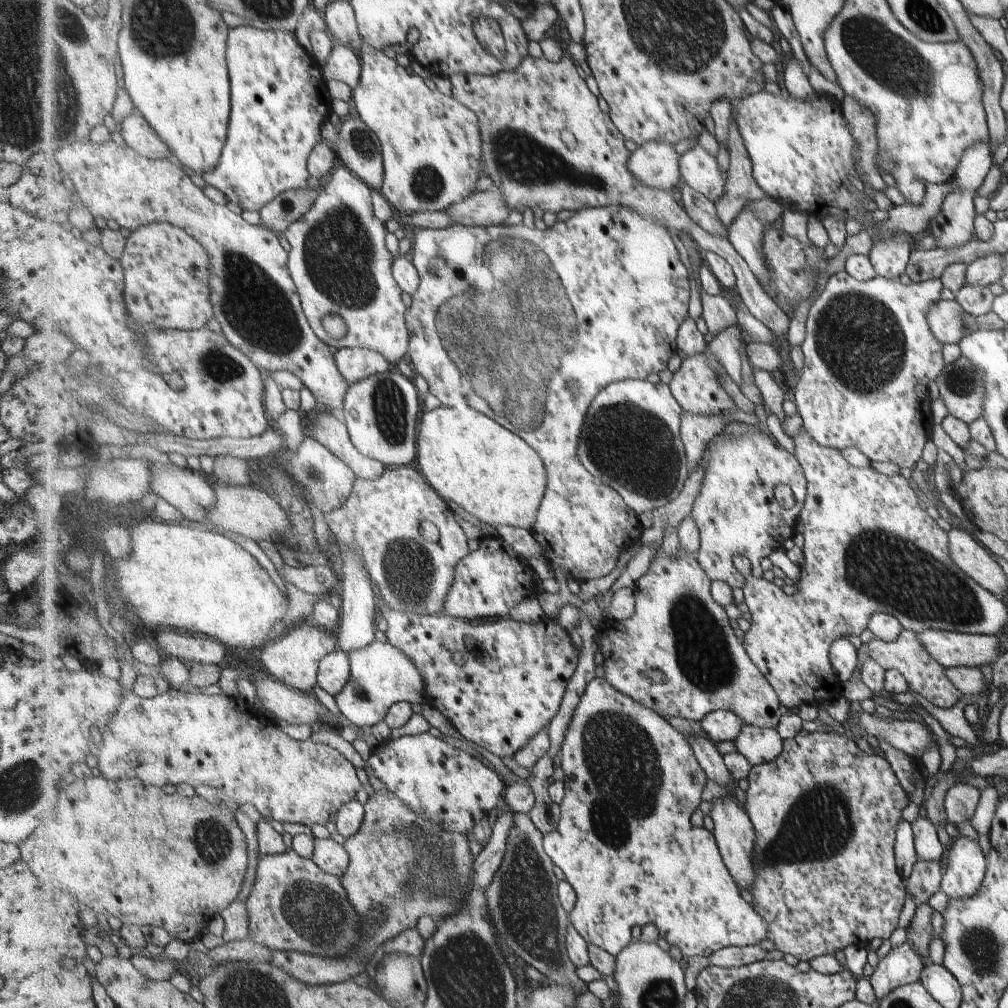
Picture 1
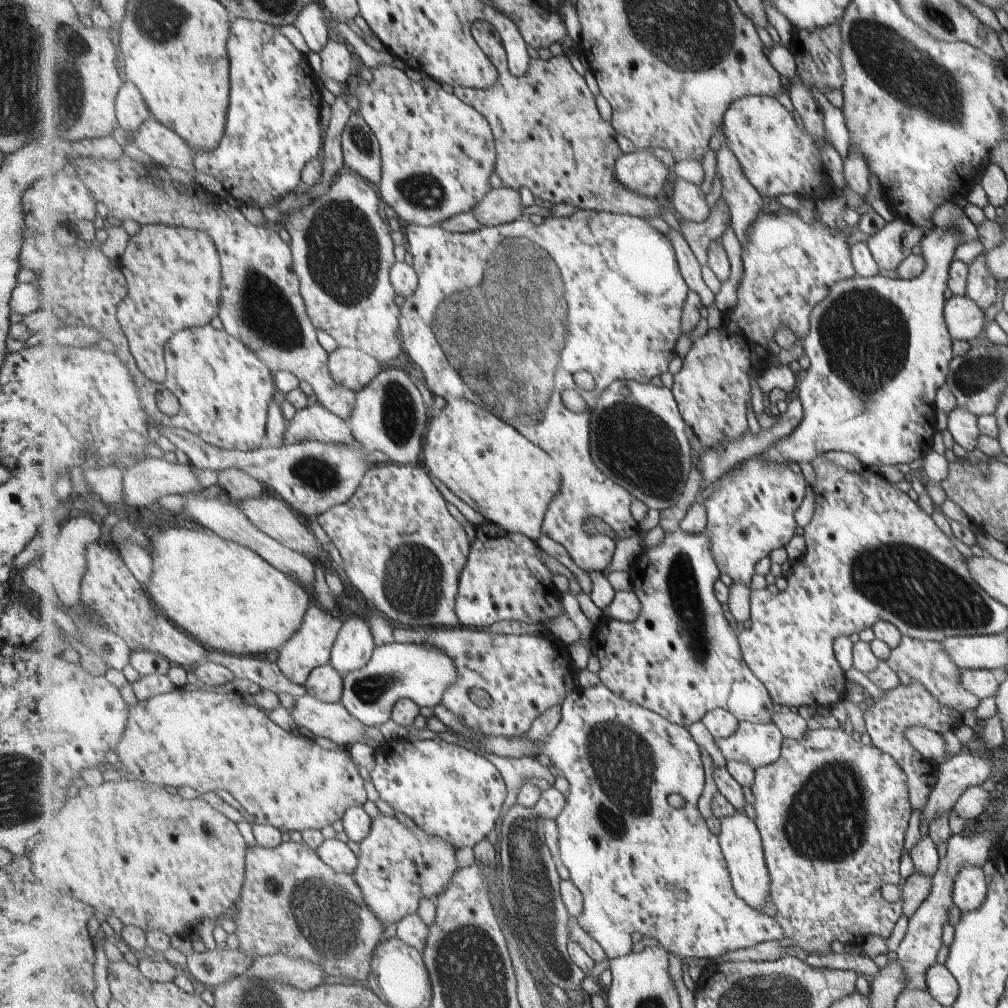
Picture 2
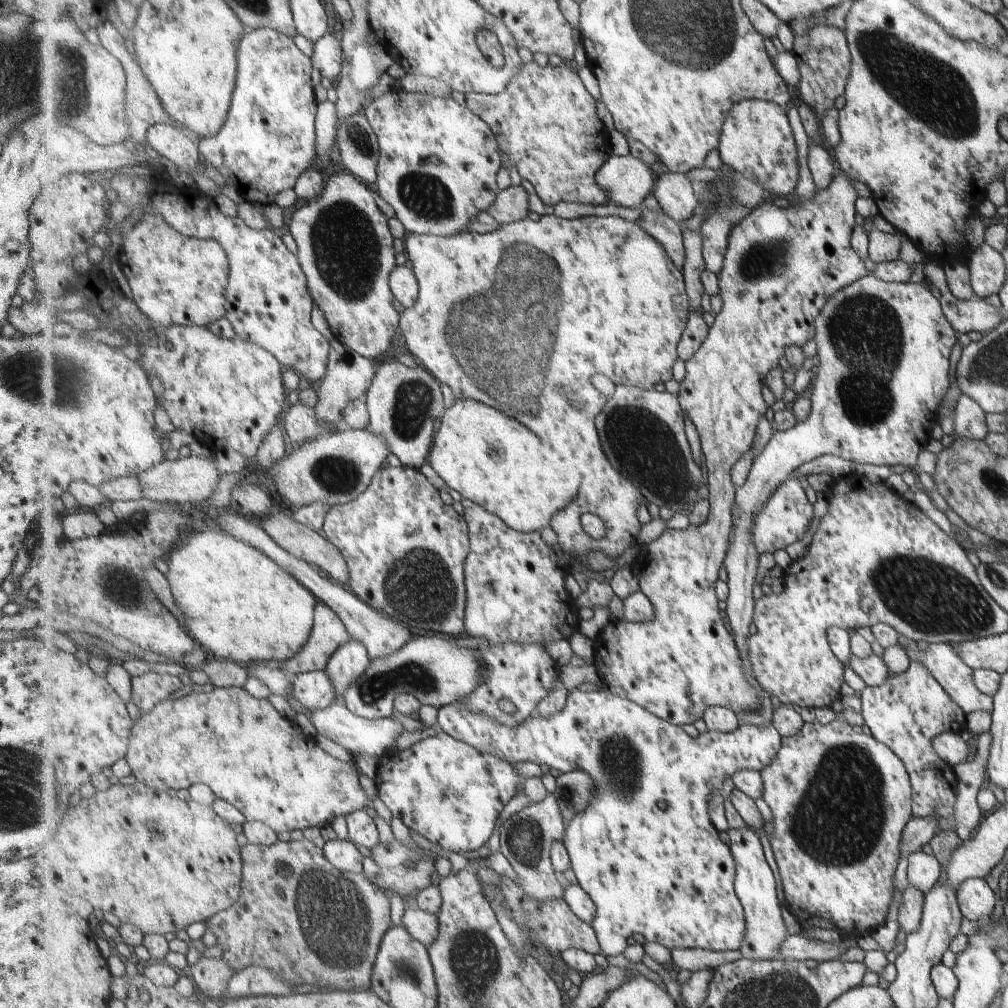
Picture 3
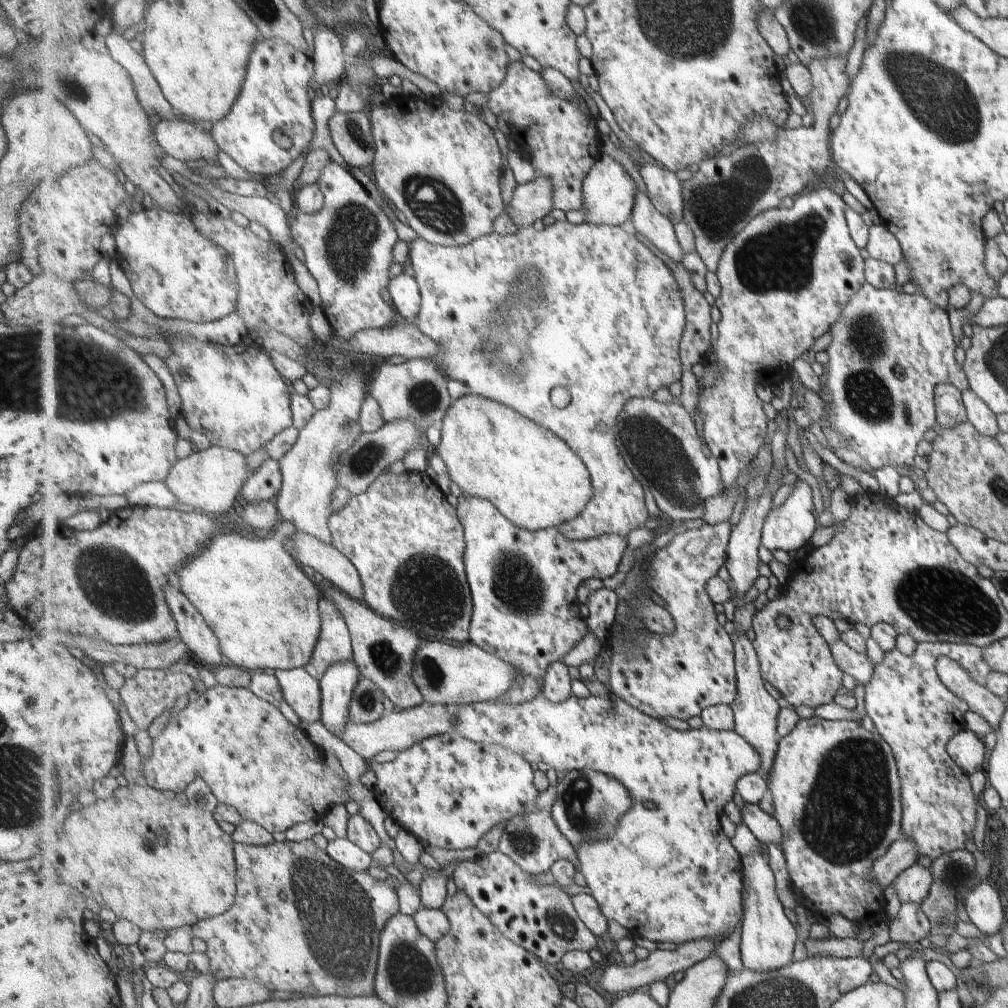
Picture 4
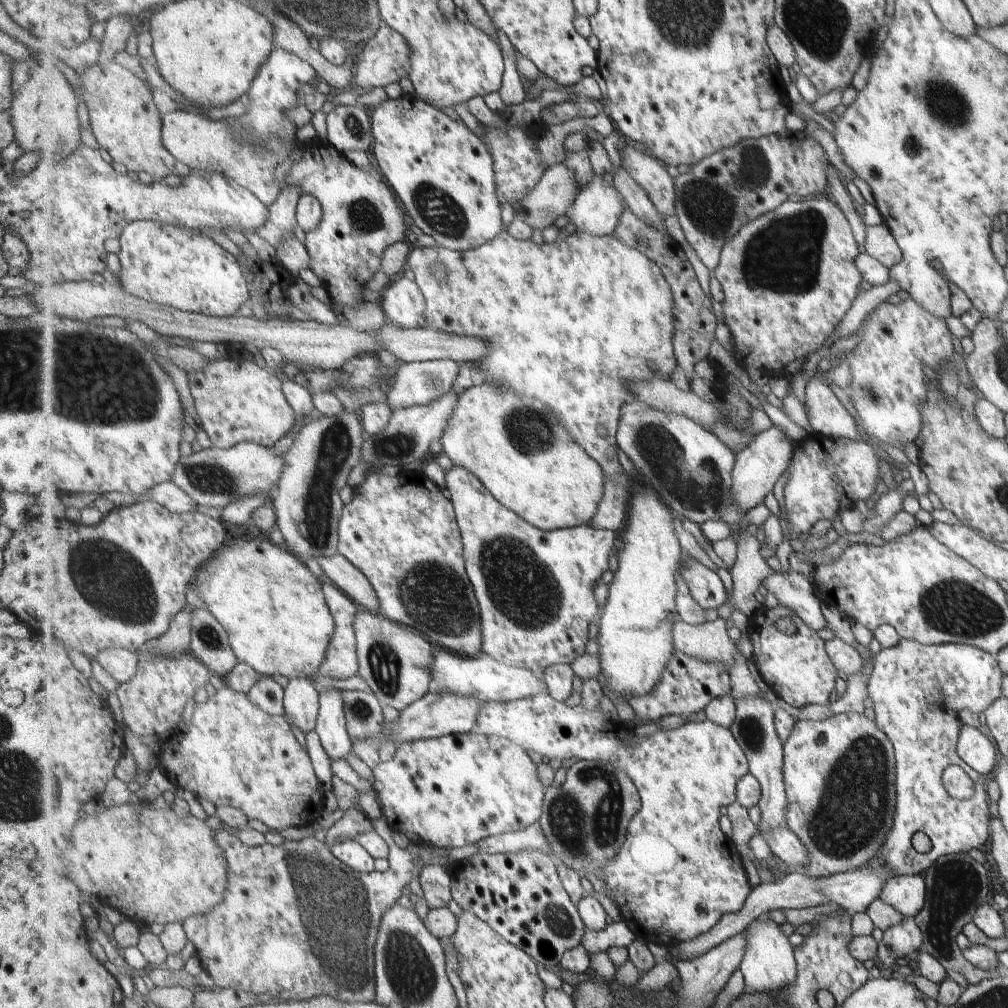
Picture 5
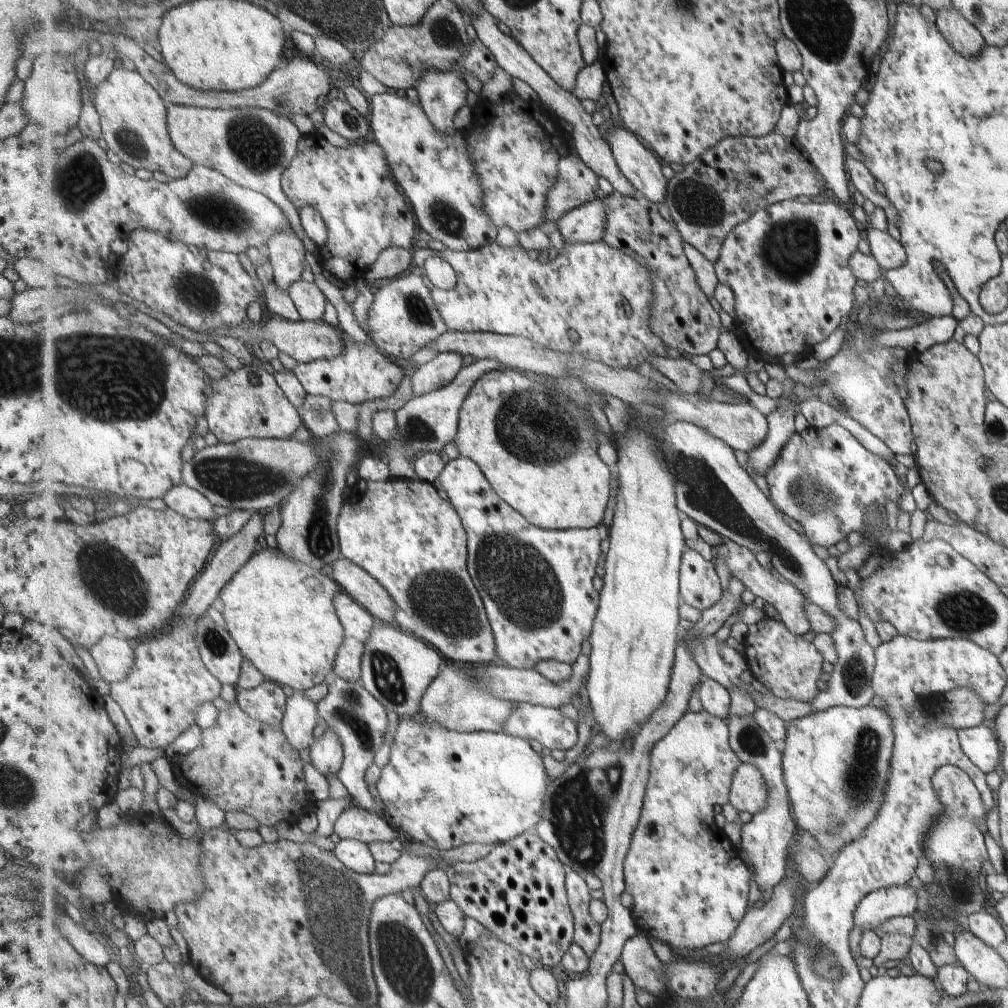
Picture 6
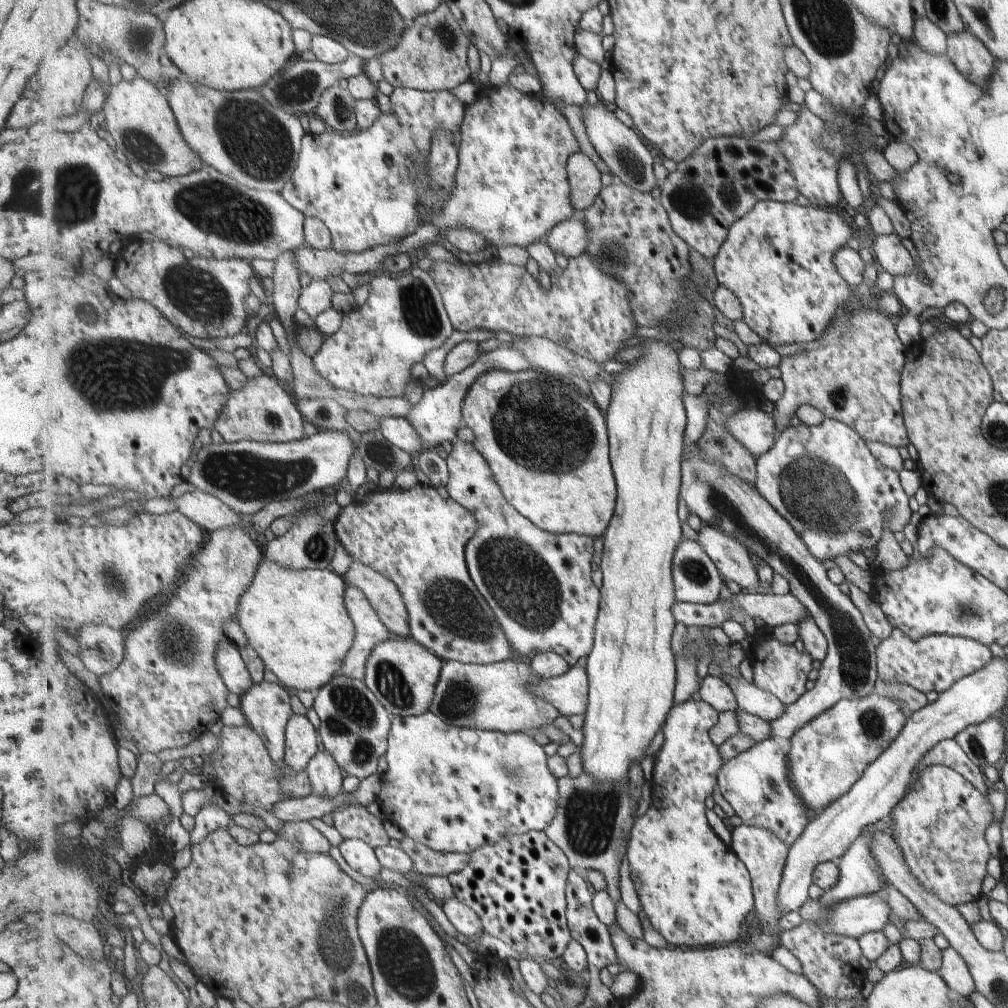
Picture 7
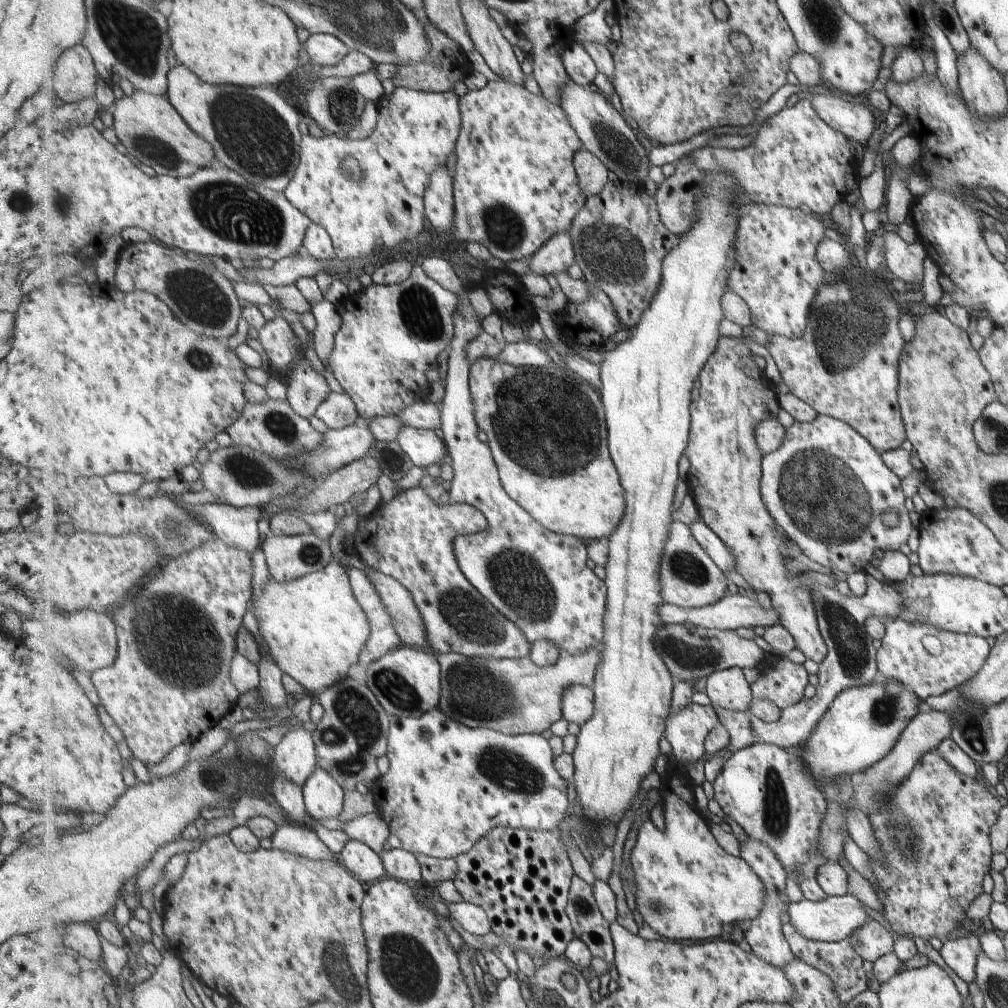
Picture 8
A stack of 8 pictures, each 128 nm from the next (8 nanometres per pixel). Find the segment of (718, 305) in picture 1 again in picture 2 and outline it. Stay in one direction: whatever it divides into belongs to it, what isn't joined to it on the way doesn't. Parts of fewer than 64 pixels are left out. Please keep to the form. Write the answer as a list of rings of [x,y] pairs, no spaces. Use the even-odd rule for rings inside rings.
[[[671,228],[667,236],[674,242],[678,262],[680,263],[683,277],[686,278],[687,285],[699,294],[705,307],[715,305],[715,294],[705,283],[702,276],[702,265],[699,263],[698,257],[693,253],[684,234]]]

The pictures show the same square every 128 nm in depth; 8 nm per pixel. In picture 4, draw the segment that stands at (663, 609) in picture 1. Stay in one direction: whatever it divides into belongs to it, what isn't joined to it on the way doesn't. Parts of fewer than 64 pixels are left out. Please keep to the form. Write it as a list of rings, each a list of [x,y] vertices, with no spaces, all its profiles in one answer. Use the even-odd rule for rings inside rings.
[[[816,186],[806,190],[801,195],[794,198],[794,203],[789,208],[774,208],[766,210],[751,220],[749,224],[741,231],[730,244],[726,251],[723,252],[719,266],[717,268],[717,276],[719,277],[722,293],[721,296],[715,300],[715,305],[721,312],[721,318],[718,322],[718,339],[707,353],[704,362],[704,374],[699,378],[699,412],[703,421],[702,436],[707,442],[709,452],[719,460],[719,468],[721,468],[722,484],[725,484],[724,490],[736,490],[738,488],[738,478],[741,476],[743,470],[751,464],[754,456],[761,450],[761,446],[769,439],[771,432],[769,431],[769,416],[765,412],[765,404],[757,392],[757,386],[760,385],[761,374],[765,370],[765,366],[761,366],[761,362],[767,362],[767,366],[791,366],[795,364],[799,357],[803,357],[809,350],[812,350],[813,344],[817,338],[821,338],[823,334],[831,330],[831,326],[841,318],[845,306],[851,302],[851,298],[855,296],[863,288],[866,282],[865,259],[859,250],[858,244],[855,244],[854,238],[850,233],[850,225],[847,222],[846,210],[848,204],[841,194],[837,194],[835,190],[825,186]],[[731,522],[708,525],[694,532],[685,531],[674,536],[669,546],[660,547],[649,568],[647,580],[659,600],[675,620],[673,634],[660,635],[642,627],[616,627],[608,640],[611,653],[609,683],[611,691],[620,699],[625,699],[641,712],[655,718],[679,718],[687,720],[700,715],[705,708],[715,704],[729,704],[737,698],[738,669],[736,668],[736,648],[733,634],[729,634],[722,625],[722,617],[717,613],[715,603],[707,594],[705,584],[717,576],[723,568],[728,555],[731,536]]]

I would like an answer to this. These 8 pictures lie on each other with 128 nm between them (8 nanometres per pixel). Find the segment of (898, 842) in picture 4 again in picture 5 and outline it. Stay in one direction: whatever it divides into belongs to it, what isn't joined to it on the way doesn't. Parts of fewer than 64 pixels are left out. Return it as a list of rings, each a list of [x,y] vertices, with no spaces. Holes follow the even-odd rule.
[[[859,870],[859,872],[846,871],[845,873],[833,874],[831,876],[811,876],[805,871],[799,873],[787,872],[785,876],[778,878],[773,884],[759,884],[747,899],[745,908],[741,912],[726,913],[721,922],[709,932],[699,936],[697,940],[682,942],[679,947],[681,956],[696,959],[707,954],[719,944],[737,936],[739,932],[747,930],[747,926],[755,922],[757,918],[766,916],[769,910],[778,908],[809,908],[809,906],[819,906],[819,904],[829,904],[831,902],[845,906],[847,910],[854,913],[862,913],[879,898],[885,882],[887,882],[887,870]]]

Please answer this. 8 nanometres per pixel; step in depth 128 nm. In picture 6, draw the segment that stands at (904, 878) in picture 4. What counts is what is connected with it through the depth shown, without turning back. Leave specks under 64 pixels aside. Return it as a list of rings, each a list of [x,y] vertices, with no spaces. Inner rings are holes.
[[[908,885],[893,886],[874,891],[856,911],[856,927],[878,928],[883,920],[895,916],[914,916],[918,895]]]

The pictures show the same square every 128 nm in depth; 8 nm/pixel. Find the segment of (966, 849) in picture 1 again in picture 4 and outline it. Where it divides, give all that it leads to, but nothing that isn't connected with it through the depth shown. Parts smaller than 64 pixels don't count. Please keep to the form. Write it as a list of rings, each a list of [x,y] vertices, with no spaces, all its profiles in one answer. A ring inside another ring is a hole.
[[[985,880],[965,896],[963,903],[970,922],[984,937],[989,939],[997,933],[1003,914],[997,892]]]

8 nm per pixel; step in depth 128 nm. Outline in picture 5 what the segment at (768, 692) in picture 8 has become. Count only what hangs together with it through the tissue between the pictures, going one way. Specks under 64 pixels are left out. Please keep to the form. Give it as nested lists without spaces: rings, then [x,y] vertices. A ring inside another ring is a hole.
[[[781,606],[759,610],[748,620],[748,631],[752,639],[754,663],[759,668],[762,680],[777,696],[795,708],[807,704],[831,704],[829,700],[831,694],[835,694],[835,684],[841,674],[826,651],[826,640],[815,635],[816,630],[809,628],[797,616],[797,612]],[[780,618],[790,618],[794,621],[794,635],[781,633],[775,621]]]

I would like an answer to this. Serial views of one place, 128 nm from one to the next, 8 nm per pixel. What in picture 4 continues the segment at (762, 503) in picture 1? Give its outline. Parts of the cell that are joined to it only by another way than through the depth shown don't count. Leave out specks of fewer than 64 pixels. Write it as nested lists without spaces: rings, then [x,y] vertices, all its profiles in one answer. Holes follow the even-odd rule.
[[[797,479],[789,497],[764,522],[762,542],[770,551],[779,548],[793,555],[810,543],[817,530],[816,513],[812,508],[813,490],[807,482]]]

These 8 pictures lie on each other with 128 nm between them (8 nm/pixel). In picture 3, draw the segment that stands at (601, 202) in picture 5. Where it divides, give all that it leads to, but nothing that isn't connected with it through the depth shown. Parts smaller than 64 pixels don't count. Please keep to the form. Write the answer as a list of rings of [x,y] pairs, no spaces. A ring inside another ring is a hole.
[[[611,156],[607,163],[599,168],[595,174],[595,182],[599,184],[599,188],[607,194],[609,202],[613,202],[617,206],[626,209],[633,209],[642,207],[643,200],[654,192],[655,178],[657,175],[648,166],[647,163],[641,162],[635,156]]]

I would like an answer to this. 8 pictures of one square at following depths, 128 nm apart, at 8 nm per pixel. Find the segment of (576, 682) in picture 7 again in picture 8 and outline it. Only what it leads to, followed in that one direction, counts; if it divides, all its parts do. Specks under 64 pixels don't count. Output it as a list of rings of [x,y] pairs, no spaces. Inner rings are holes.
[[[575,684],[563,694],[564,718],[582,727],[595,716],[595,690]]]

